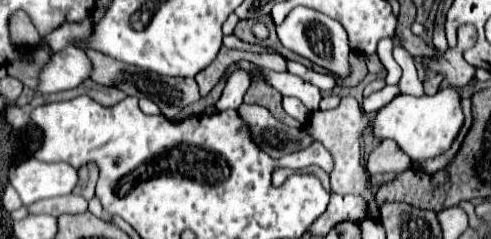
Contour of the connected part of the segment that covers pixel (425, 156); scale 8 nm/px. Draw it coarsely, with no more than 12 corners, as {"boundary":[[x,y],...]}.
{"boundary":[[454,87],[396,95],[372,119],[422,163],[446,153],[464,125]]}

